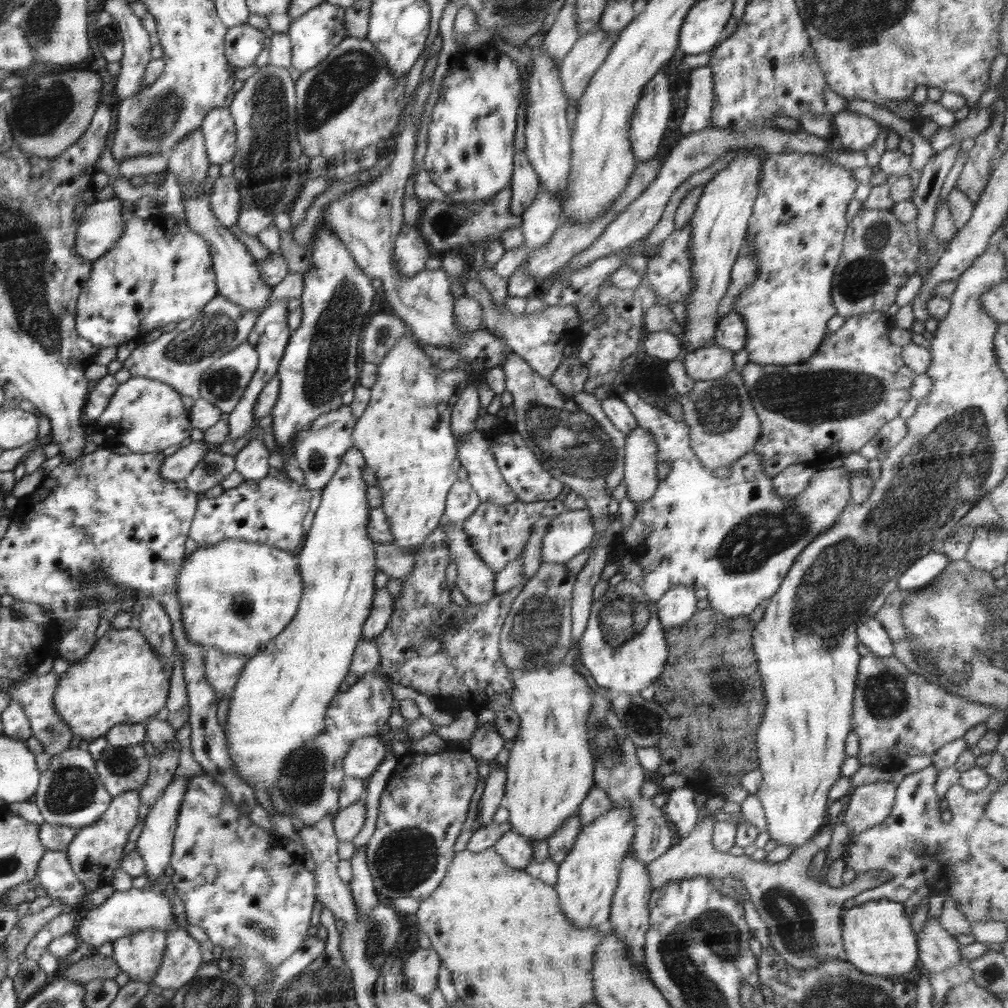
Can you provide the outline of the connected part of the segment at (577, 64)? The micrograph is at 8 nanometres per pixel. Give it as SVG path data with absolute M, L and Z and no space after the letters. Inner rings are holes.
M599 22L593 30L578 37L558 66L567 100L570 98L577 101L582 96L615 41L612 35L603 32Z

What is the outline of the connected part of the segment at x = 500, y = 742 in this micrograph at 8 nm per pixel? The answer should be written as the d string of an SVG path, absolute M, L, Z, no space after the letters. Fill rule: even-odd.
M494 722L479 725L469 740L469 754L476 763L482 761L491 765L504 746L504 739L498 736Z

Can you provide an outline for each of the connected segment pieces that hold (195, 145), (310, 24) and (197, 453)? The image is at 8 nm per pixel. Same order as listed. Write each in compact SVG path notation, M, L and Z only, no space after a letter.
M198 129L174 146L166 171L175 174L181 188L188 183L196 183L204 189L210 188L206 182L210 165L203 132Z
M324 1L292 21L287 35L291 38L291 70L294 79L320 64L342 40L349 36L345 25L345 10Z
M192 441L181 447L174 454L165 457L161 466L161 477L174 484L178 480L185 480L208 451L202 441Z

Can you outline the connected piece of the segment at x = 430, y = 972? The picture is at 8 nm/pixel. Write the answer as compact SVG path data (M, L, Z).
M430 946L418 949L408 958L404 965L404 976L409 980L410 989L419 997L426 997L432 989L438 987L438 972L442 966L438 953Z

